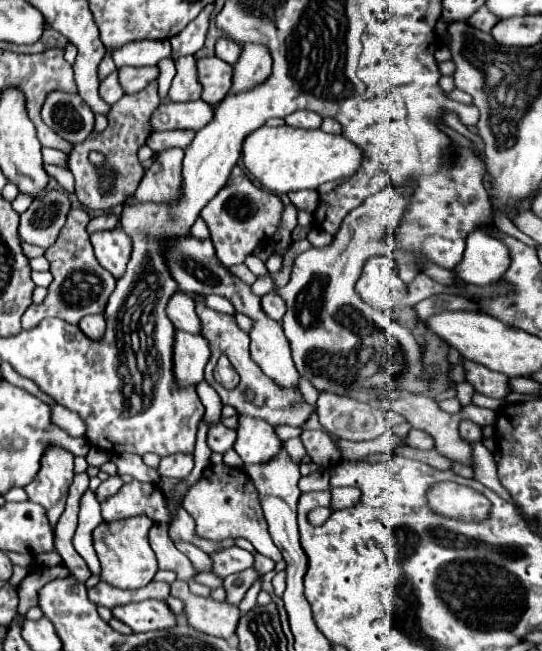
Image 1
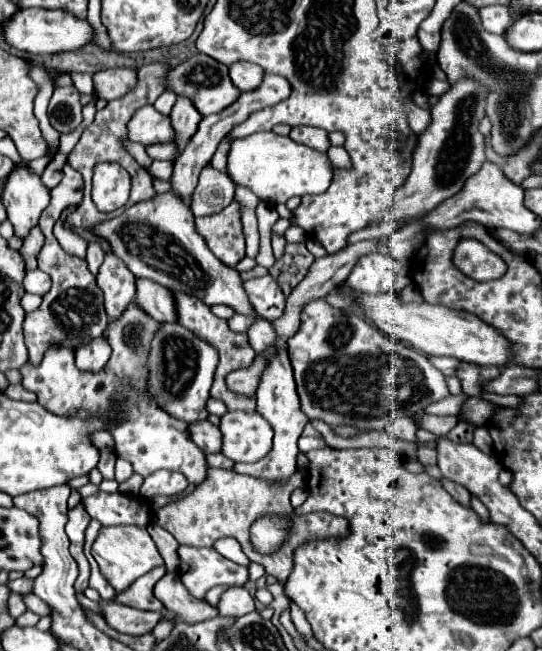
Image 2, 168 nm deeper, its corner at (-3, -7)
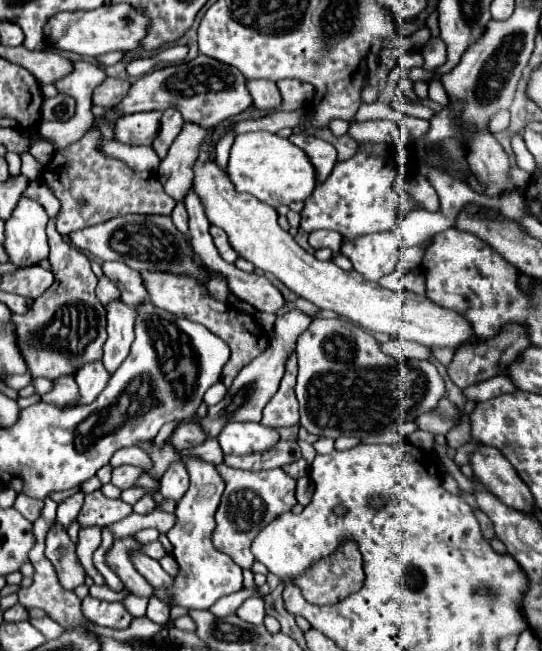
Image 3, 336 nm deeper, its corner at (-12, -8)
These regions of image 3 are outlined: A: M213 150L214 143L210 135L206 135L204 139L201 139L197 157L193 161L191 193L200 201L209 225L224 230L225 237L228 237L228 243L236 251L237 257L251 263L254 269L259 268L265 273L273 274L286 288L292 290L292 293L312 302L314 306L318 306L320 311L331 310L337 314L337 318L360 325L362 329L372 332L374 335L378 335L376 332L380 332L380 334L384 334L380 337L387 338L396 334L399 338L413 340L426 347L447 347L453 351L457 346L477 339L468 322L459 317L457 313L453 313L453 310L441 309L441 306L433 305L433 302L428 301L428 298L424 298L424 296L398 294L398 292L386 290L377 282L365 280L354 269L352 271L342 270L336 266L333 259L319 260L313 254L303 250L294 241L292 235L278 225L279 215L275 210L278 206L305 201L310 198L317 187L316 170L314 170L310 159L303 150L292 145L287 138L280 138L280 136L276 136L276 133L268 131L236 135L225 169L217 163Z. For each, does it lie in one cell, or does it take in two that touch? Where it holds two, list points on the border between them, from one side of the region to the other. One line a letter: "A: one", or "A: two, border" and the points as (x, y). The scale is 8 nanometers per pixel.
A: two, border (225, 169), (229, 180), (238, 191), (250, 193), (267, 202), (274, 209)

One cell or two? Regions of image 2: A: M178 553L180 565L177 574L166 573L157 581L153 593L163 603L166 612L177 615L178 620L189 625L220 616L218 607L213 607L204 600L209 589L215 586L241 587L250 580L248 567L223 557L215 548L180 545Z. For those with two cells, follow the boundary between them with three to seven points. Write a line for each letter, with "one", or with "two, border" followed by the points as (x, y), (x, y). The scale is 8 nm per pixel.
A: two, border (177, 573), (178, 579), (183, 586), (197, 598), (203, 599)

